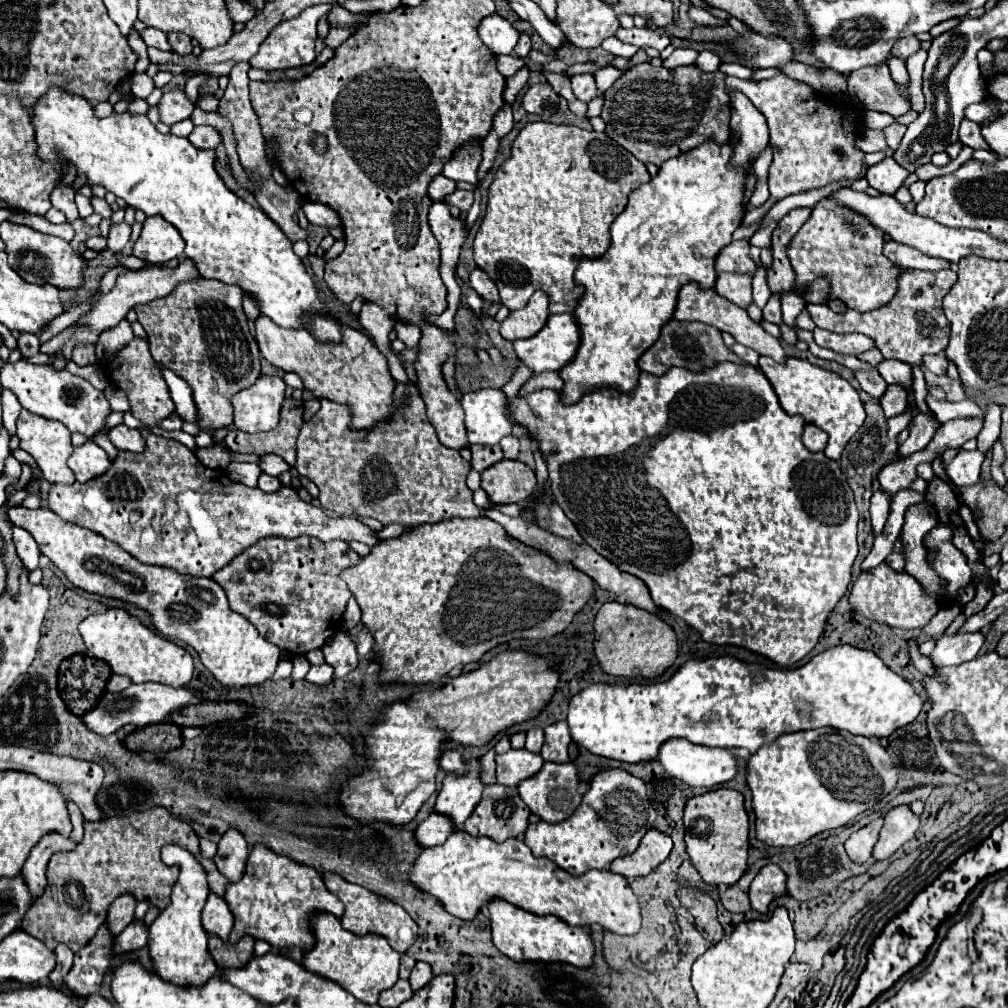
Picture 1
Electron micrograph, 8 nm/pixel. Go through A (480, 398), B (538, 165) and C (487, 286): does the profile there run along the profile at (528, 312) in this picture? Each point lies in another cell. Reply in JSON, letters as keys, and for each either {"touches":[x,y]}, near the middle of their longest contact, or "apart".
{"A":"apart","B":{"touches":[531,296]},"C":"apart"}

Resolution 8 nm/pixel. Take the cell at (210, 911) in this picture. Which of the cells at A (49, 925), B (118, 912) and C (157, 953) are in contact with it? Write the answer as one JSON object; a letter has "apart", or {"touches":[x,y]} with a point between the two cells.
{"A":{"touches":[216,893]},"B":"apart","C":{"touches":[202,917]}}

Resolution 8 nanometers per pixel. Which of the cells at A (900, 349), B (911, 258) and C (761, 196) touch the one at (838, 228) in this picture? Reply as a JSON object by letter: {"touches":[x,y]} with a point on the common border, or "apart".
{"A":{"touches":[884,303]},"B":{"touches":[887,257]},"C":"apart"}

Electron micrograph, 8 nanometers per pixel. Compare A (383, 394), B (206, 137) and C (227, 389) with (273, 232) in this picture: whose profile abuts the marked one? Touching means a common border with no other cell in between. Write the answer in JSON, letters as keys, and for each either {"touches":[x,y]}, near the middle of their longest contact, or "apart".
{"A":{"touches":[282,325]},"B":{"touches":[197,146]},"C":{"touches":[224,282]}}

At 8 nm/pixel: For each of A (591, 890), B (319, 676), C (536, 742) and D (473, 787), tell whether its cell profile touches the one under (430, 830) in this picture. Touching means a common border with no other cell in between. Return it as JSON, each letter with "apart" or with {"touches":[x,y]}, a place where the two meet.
{"A":{"touches":[440,843]},"B":"apart","C":"apart","D":{"touches":[449,817]}}

